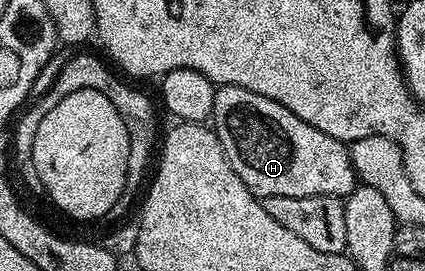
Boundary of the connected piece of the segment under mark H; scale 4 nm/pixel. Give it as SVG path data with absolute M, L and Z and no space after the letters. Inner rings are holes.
M219 86L213 96L210 121L229 164L260 199L269 196L333 196L346 199L355 191L357 175L351 163L348 143L325 136L325 132L313 128L313 124L305 124L301 116L293 116L289 108L277 100L269 100L269 96L257 96L257 92L249 92L240 86Z

